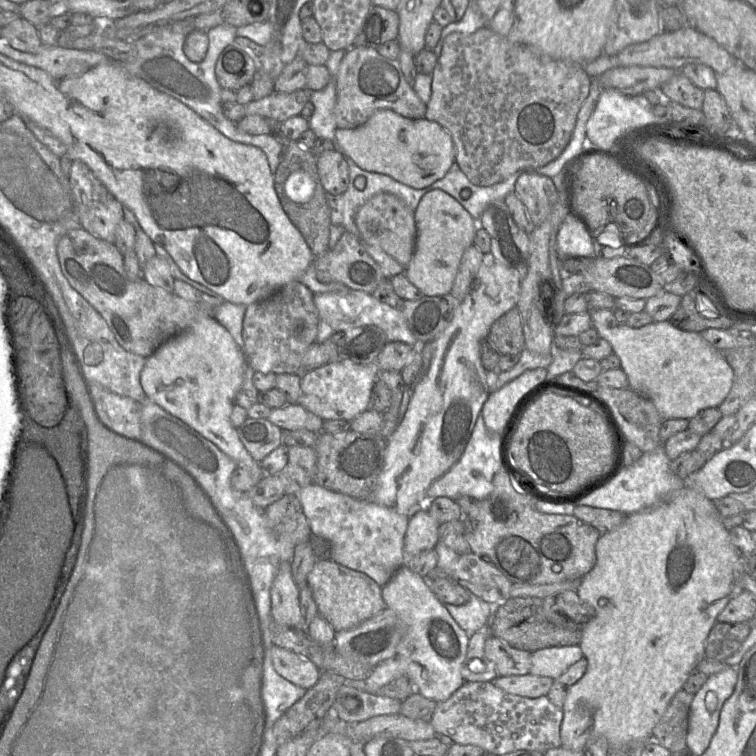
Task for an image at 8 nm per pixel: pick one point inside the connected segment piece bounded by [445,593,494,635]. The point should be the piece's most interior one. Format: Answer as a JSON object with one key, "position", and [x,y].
{"position":[473,616]}

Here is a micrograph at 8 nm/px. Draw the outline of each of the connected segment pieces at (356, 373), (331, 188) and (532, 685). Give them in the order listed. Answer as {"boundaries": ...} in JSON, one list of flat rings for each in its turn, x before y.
{"boundaries":[[[329,362,301,375,301,395,298,404,324,421,351,421,370,409,370,398,378,371,373,365]],[[335,149,324,151,316,158,321,184,327,193,342,195,349,184,349,166]],[[532,674,498,676,492,683,501,690,522,697,538,698,548,694,554,679]]]}

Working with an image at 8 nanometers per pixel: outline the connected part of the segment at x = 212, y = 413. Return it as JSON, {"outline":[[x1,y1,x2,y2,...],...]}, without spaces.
{"outline":[[200,312,197,319,184,331,165,341,146,358,140,375,140,383,148,399,181,419,193,429,213,442,222,452,234,460,238,468,247,469,252,476,264,476,261,464,252,458,241,442,236,427,230,420,235,397,239,391,247,368,246,358,232,335,212,315]]}

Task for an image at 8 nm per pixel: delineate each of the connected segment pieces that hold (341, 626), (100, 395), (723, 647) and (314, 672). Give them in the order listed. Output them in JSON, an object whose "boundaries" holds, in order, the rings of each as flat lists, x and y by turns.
{"boundaries":[[[318,559,307,575,318,613,335,632,350,629,385,610,382,587,366,574,352,570,330,559]],[[86,380,99,420,108,429,129,439,141,438,141,402,118,395]],[[717,622,705,643,705,658,723,661,739,650,751,632,749,622]],[[276,645,270,655,276,672,291,683,307,690,318,682,320,670,309,660]]]}

